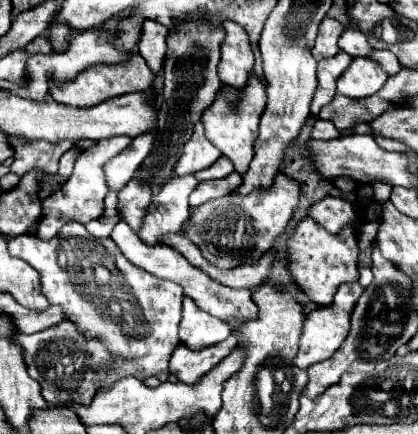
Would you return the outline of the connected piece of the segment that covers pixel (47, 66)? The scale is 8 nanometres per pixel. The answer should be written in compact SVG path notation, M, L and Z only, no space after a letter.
M91 28L85 32L79 32L75 38L71 38L69 48L65 52L51 52L51 54L35 54L27 60L27 72L29 72L29 84L21 92L21 96L29 96L31 100L43 100L47 96L47 74L53 72L55 82L65 82L83 72L85 68L93 64L125 64L129 60L131 52L119 52L109 42L101 40L101 28Z

